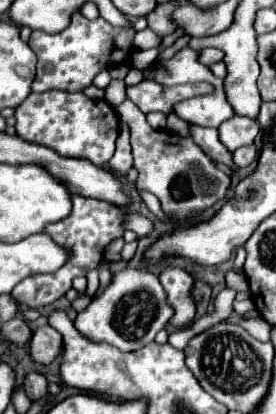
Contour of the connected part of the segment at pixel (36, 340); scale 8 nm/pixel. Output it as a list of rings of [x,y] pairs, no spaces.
[[[41,326],[33,332],[29,342],[29,356],[35,364],[51,364],[63,352],[61,334],[51,326]]]

